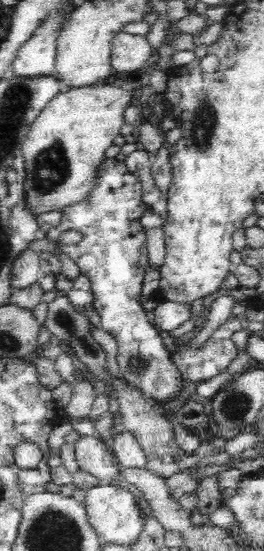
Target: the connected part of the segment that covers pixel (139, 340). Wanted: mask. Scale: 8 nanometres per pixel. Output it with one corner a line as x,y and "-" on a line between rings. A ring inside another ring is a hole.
105,159
97,171
95,187
87,197
79,203
62,207
59,225
53,226
44,235
56,244
62,255
79,266
81,274
89,278
92,307
99,313
101,329
113,335
117,343
116,361
120,377
160,408
169,401
179,399
185,389
185,381
171,362
161,333
149,322
140,302
143,276
150,265
146,232
139,222
147,210
142,201
143,195
139,178
127,171
123,161
-
65,231
81,233
81,241
73,245
60,244
57,239

